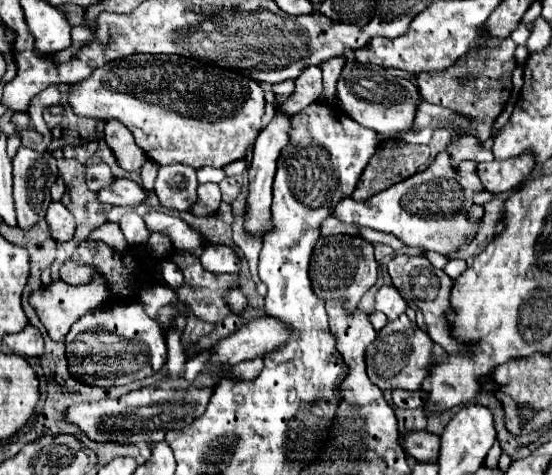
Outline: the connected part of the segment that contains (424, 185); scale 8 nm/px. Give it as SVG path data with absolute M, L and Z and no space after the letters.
M445 148L435 156L433 164L427 170L413 174L411 178L371 196L369 200L355 202L353 198L343 198L333 208L333 214L347 224L395 234L403 244L419 248L421 252L433 250L443 256L451 256L459 252L467 240L475 240L481 228L481 220L469 218L473 196L481 190L485 188L481 186L481 178L477 178L477 164L467 160L459 166L453 166L451 154Z

